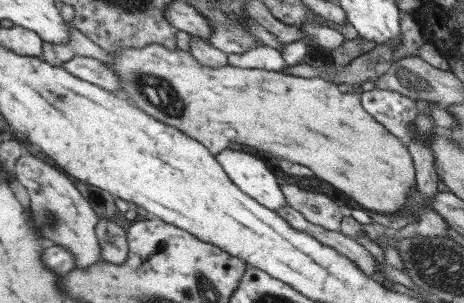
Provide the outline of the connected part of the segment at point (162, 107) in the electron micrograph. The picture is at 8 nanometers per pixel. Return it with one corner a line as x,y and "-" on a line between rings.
157,44
145,45
141,49
123,47
117,53
105,52
111,54
111,63
105,63
105,66
117,74
121,96
153,119
198,141
211,156
229,147
229,143
241,143
264,155
308,167
313,176
343,192
365,211
397,213
401,207
410,204
407,195
416,183
406,143
393,136
363,109
359,83
350,84
354,92
341,93
335,84
318,76
302,78
265,69
241,69
229,64
211,69
199,65
189,52
179,48
165,49

